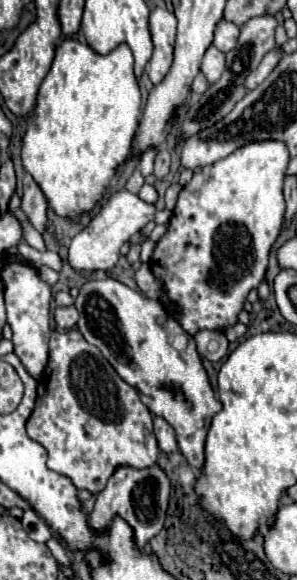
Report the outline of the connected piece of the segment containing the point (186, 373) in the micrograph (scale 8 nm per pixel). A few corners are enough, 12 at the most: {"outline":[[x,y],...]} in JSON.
{"outline":[[86,280],[74,306],[202,470],[222,404],[194,338],[158,300]]}

